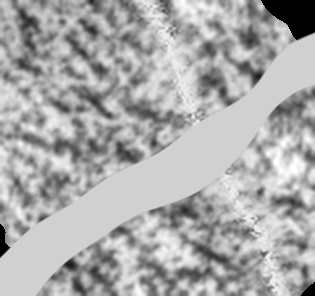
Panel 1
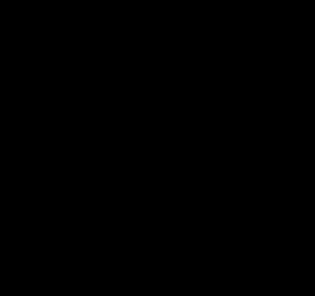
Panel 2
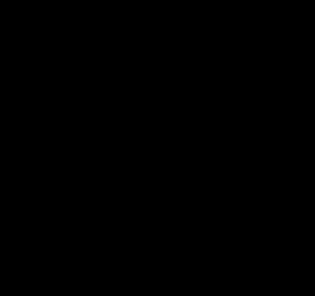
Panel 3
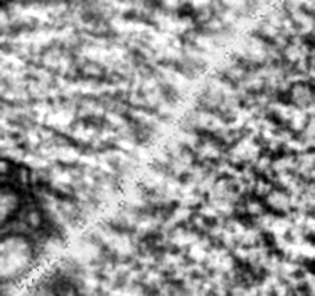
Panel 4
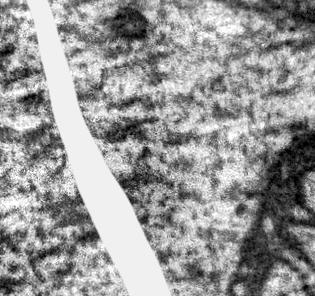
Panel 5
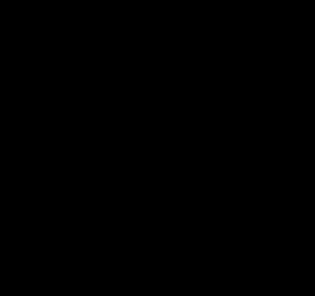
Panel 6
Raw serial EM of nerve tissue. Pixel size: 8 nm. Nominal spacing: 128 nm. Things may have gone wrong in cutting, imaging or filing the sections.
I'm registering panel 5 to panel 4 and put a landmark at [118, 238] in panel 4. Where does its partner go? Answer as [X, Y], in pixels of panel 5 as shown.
[204, 225]

